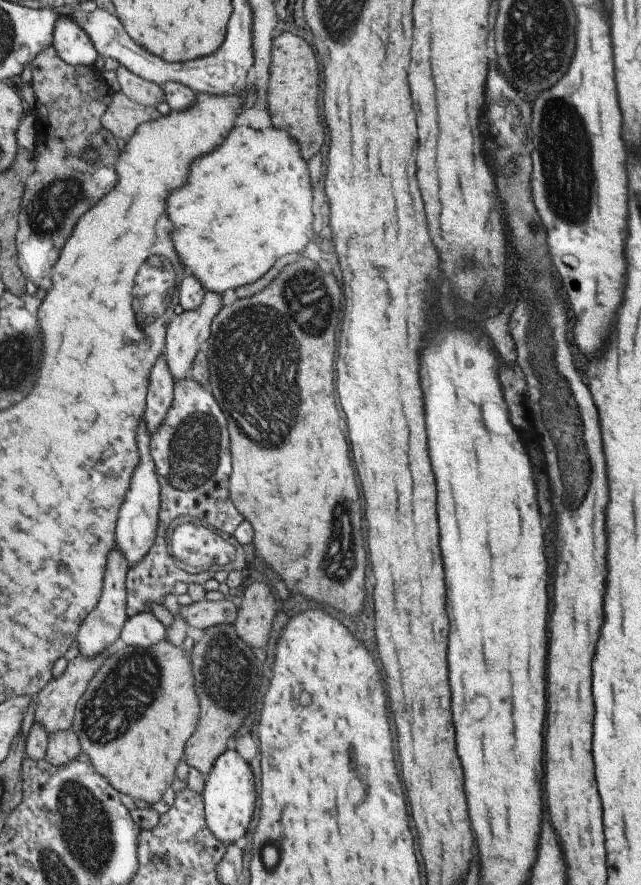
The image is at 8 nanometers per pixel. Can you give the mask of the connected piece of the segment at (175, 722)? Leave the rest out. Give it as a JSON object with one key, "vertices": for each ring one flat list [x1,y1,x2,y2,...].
{"vertices":[[165,639,153,648,127,645,115,655,105,658,103,667,95,672,86,695,79,700,72,728,82,741,83,752,114,788,135,802,161,802,177,778,177,766,186,755,185,746,195,734,201,714,193,668,191,653,169,640]]}

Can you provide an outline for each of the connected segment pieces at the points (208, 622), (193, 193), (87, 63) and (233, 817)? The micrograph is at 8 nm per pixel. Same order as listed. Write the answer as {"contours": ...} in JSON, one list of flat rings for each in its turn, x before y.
{"contours":[[[225,599,218,602,204,601,181,607,180,616,177,617,182,617,188,625,205,631,219,624,233,625,237,610,231,602]],[[239,126,231,132,231,136,227,136,227,140,215,148,211,154,205,154,201,160,197,160,193,164,193,172,191,178,187,182,187,186,183,190,177,190,171,198,169,198,169,218,175,222,177,230,173,234,175,246,179,250,181,260,185,262,183,266,189,274,199,278,199,282,203,284,204,292,213,292,213,294,222,294,227,289,237,289,243,285,249,285,255,282,274,265,277,265,285,259,289,259,296,254,301,254,305,244,311,240,313,236,313,214,311,214,311,186,309,186,309,176,307,176,307,162,299,156,299,146,295,144,295,140,291,140,291,136,285,130,279,128,265,128,261,132,252,130,249,126]],[[63,7,63,18,59,20,54,34,54,48,59,56,71,66,93,67,99,57,98,48,95,47,89,34,73,20,71,10,74,7]],[[227,750,218,757,213,770,204,777,202,791,205,806,205,820,207,829,223,844,229,846,247,830,255,810,255,788,253,788,253,774,243,758,235,750]]]}

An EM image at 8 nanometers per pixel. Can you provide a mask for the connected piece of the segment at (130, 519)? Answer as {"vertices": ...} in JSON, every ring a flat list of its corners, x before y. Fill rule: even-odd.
{"vertices":[[142,422,139,431,139,452,141,452,142,463,135,471,134,479,131,480,131,488,127,494,126,502,123,504,116,530,116,547,127,556,130,568,137,568,141,560,149,554,149,550,155,545,159,529,159,512,161,509,161,484,159,484,159,474,157,466,151,456,151,434,147,430,147,424]]}

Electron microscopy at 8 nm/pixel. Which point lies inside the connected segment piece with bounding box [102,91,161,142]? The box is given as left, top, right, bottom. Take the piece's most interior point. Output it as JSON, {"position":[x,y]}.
{"position":[124,117]}

